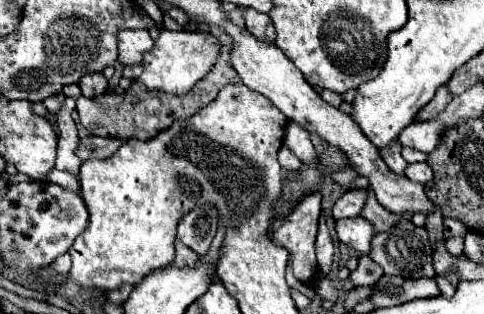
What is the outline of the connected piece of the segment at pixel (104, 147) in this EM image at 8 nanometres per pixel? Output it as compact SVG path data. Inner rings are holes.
M85 136L81 138L79 146L79 158L91 160L91 158L107 158L111 156L119 146L123 144L121 138L101 138L101 136Z

